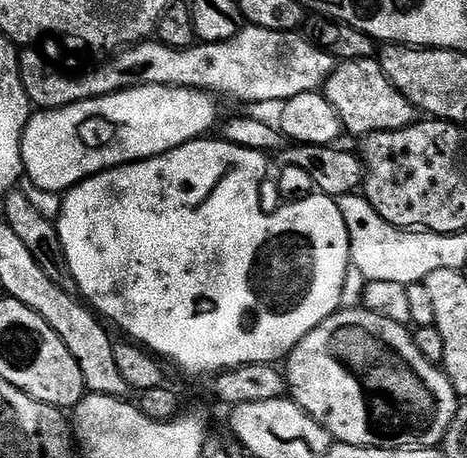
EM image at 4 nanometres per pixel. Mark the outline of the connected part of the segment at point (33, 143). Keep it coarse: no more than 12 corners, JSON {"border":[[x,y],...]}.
{"border":[[173,85],[32,112],[26,180],[63,195],[198,141],[212,94]]}

